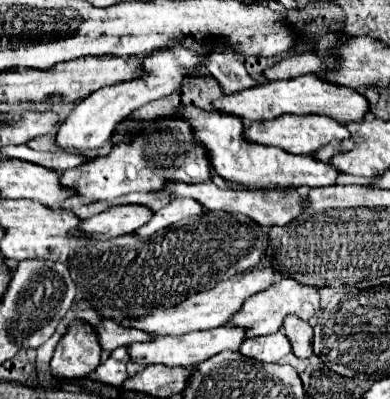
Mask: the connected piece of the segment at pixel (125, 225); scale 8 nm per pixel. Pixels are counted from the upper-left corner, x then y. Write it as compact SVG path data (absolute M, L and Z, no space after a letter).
M114 205L106 211L82 221L80 229L94 239L110 239L126 233L134 233L152 217L152 209L144 205Z

